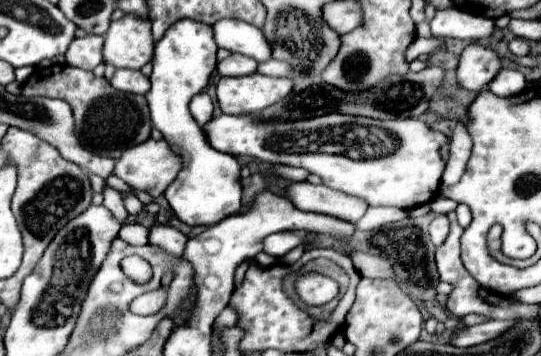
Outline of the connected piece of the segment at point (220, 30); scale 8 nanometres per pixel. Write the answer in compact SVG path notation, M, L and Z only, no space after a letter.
M220 20L216 26L212 26L212 30L220 48L244 54L256 62L266 62L272 58L272 46L260 28L254 28L240 20Z

